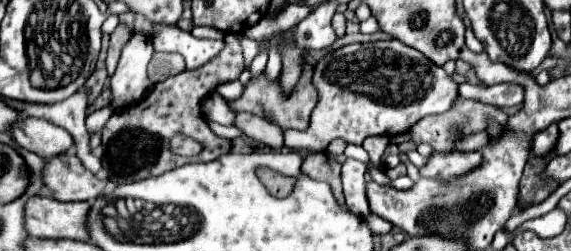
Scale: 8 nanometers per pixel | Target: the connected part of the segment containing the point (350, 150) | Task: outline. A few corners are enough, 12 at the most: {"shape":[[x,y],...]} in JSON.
{"shape":[[346,145],[344,155],[368,163],[368,153],[358,145]]}

